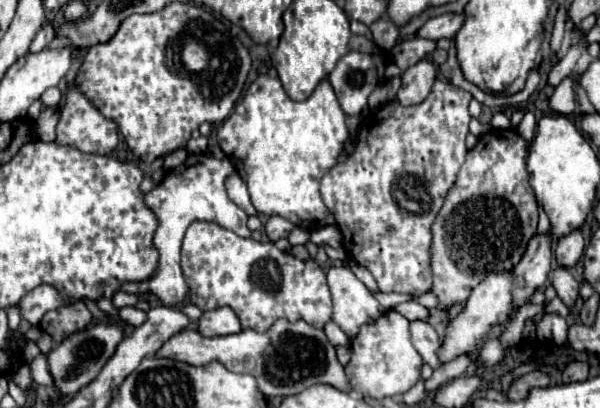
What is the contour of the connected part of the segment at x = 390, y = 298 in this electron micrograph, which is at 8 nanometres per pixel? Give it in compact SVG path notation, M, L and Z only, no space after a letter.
M378 293L376 299L380 301L380 305L382 305L384 309L394 309L398 303L416 299L416 295L408 295L408 293Z

